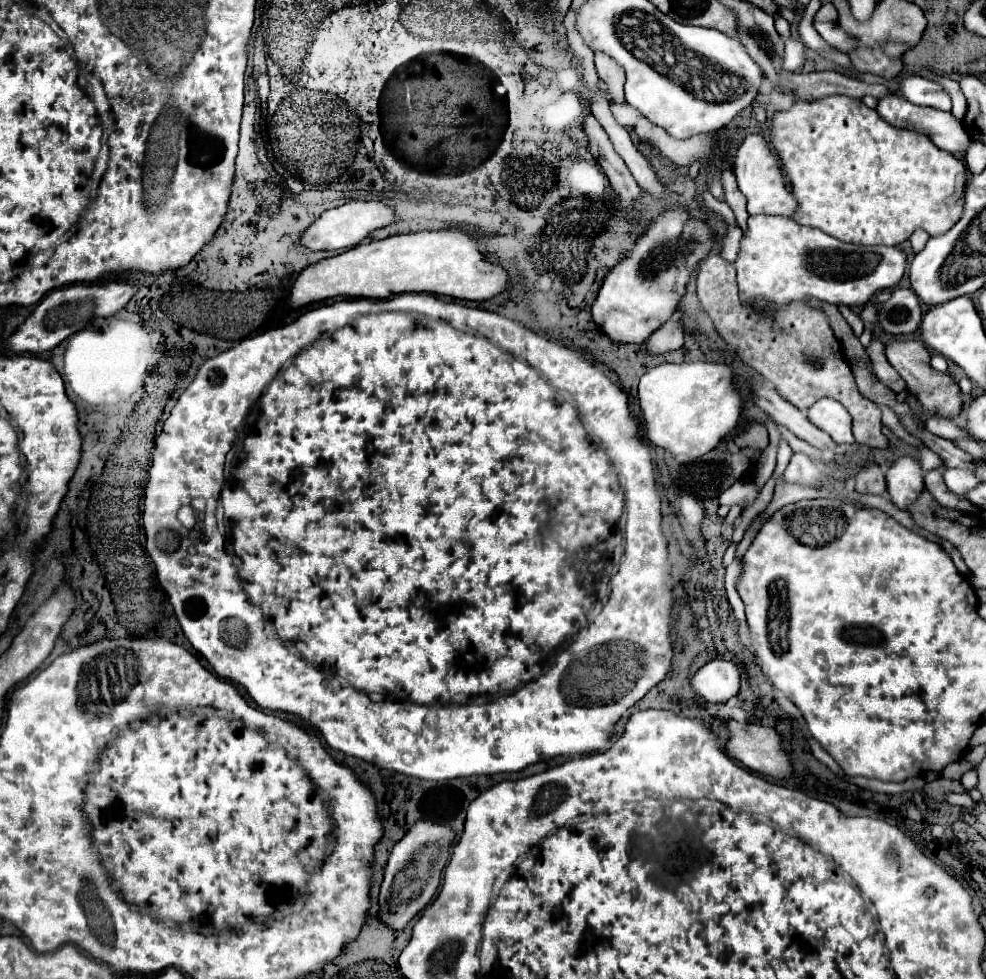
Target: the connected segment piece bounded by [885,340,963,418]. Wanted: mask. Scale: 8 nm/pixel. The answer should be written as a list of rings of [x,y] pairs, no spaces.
[[[889,340],[885,344],[885,354],[889,364],[899,372],[899,376],[907,382],[909,392],[923,404],[925,410],[933,414],[941,414],[945,418],[953,418],[959,414],[963,404],[959,386],[951,380],[949,374],[939,374],[929,366],[929,350],[921,340]]]

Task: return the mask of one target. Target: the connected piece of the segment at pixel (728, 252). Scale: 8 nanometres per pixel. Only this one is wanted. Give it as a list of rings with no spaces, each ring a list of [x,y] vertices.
[[[729,226],[723,240],[721,240],[721,252],[719,256],[733,262],[737,258],[737,252],[739,252],[739,240],[741,240],[741,230],[737,226]]]

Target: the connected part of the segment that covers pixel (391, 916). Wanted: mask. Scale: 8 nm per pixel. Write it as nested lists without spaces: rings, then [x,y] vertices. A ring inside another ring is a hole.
[[[417,822],[401,842],[395,844],[389,862],[385,866],[381,890],[379,890],[379,920],[395,932],[401,932],[409,920],[419,914],[429,900],[433,898],[441,872],[449,862],[451,846],[453,846],[453,830],[445,824],[431,824],[431,822]],[[437,842],[437,850],[435,850]]]

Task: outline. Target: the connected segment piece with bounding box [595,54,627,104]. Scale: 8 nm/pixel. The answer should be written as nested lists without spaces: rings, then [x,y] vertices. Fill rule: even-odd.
[[[595,54],[595,68],[599,78],[607,84],[607,92],[611,96],[613,104],[627,104],[623,96],[623,84],[625,84],[625,74],[621,66],[617,66],[611,58],[605,54]]]

